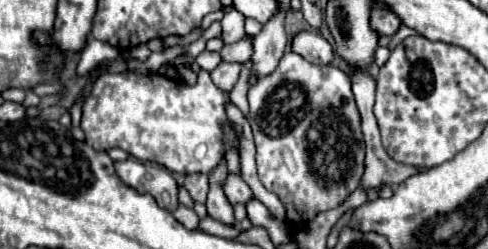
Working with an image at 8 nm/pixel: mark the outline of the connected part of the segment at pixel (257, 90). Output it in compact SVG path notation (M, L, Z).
M287 52L273 74L257 80L257 84L249 88L249 110L257 146L259 180L281 198L287 208L287 222L299 224L295 228L313 220L315 214L339 206L359 186L365 144L351 92L351 78L343 70L335 66L313 66L299 54Z

